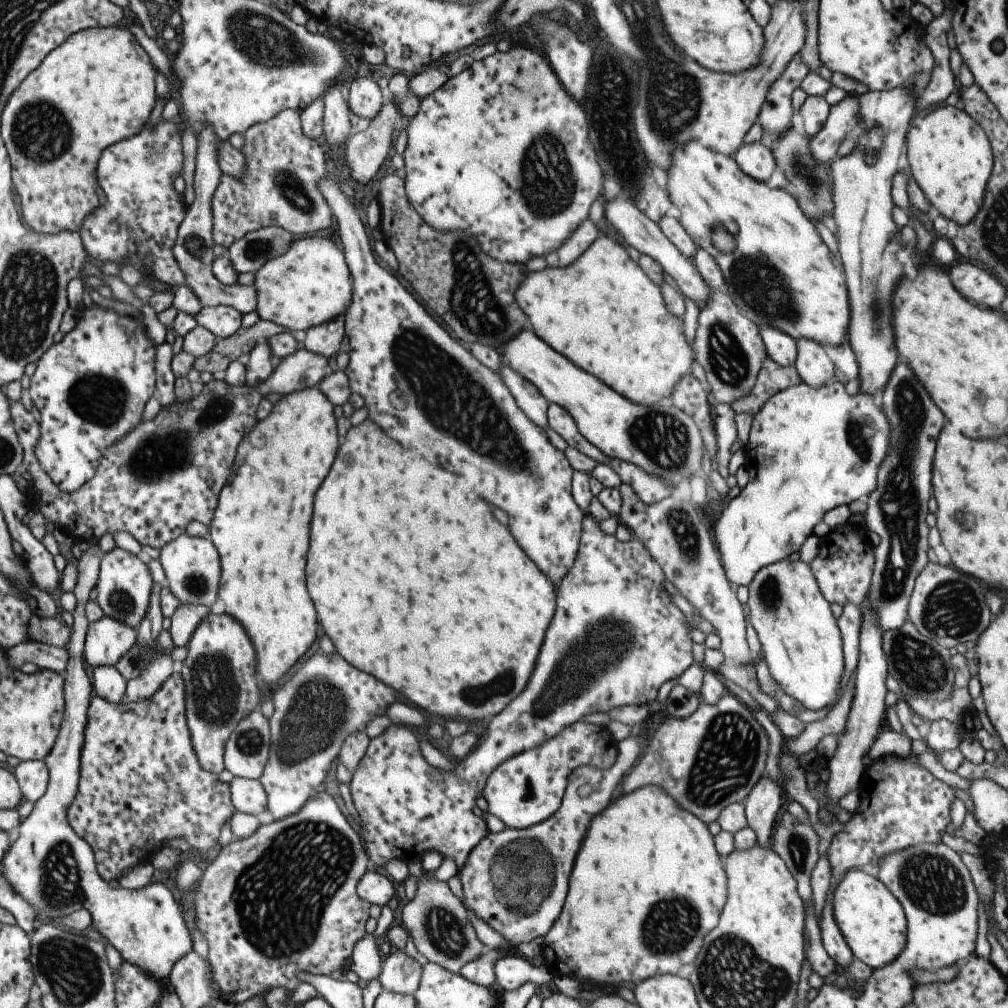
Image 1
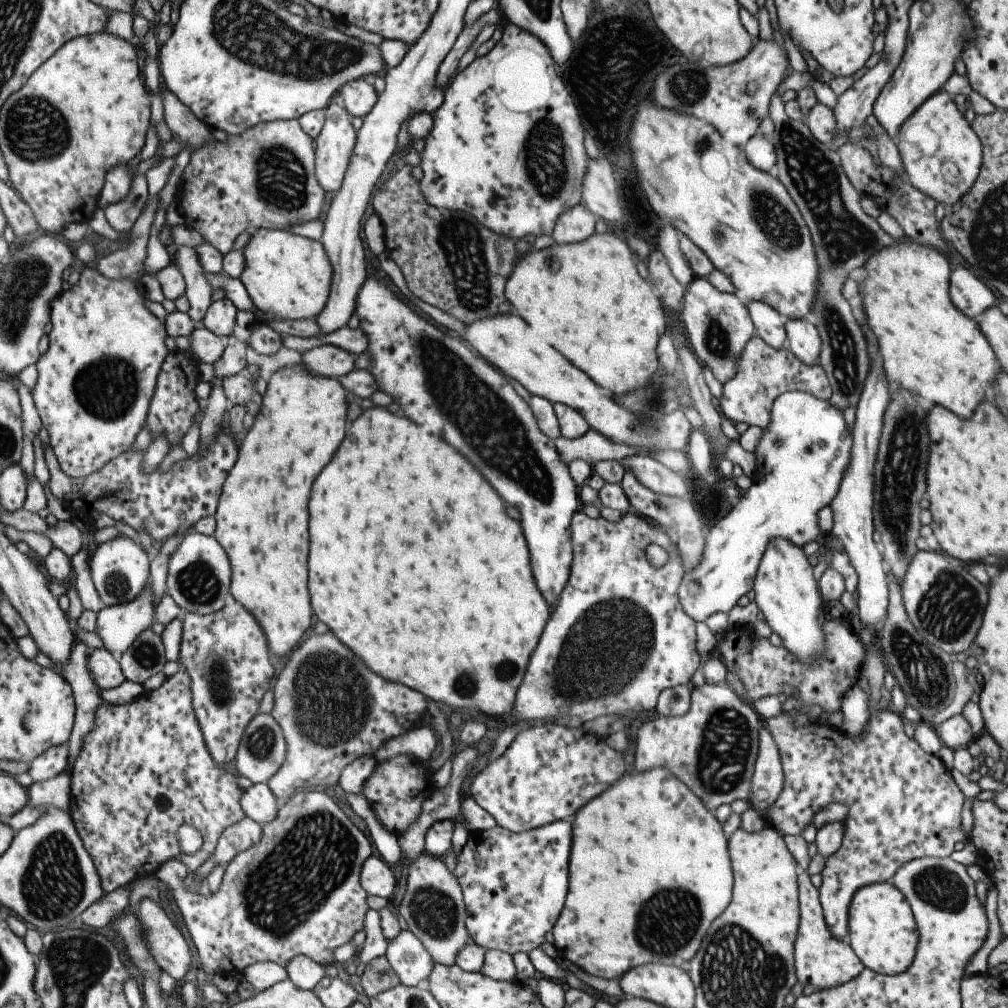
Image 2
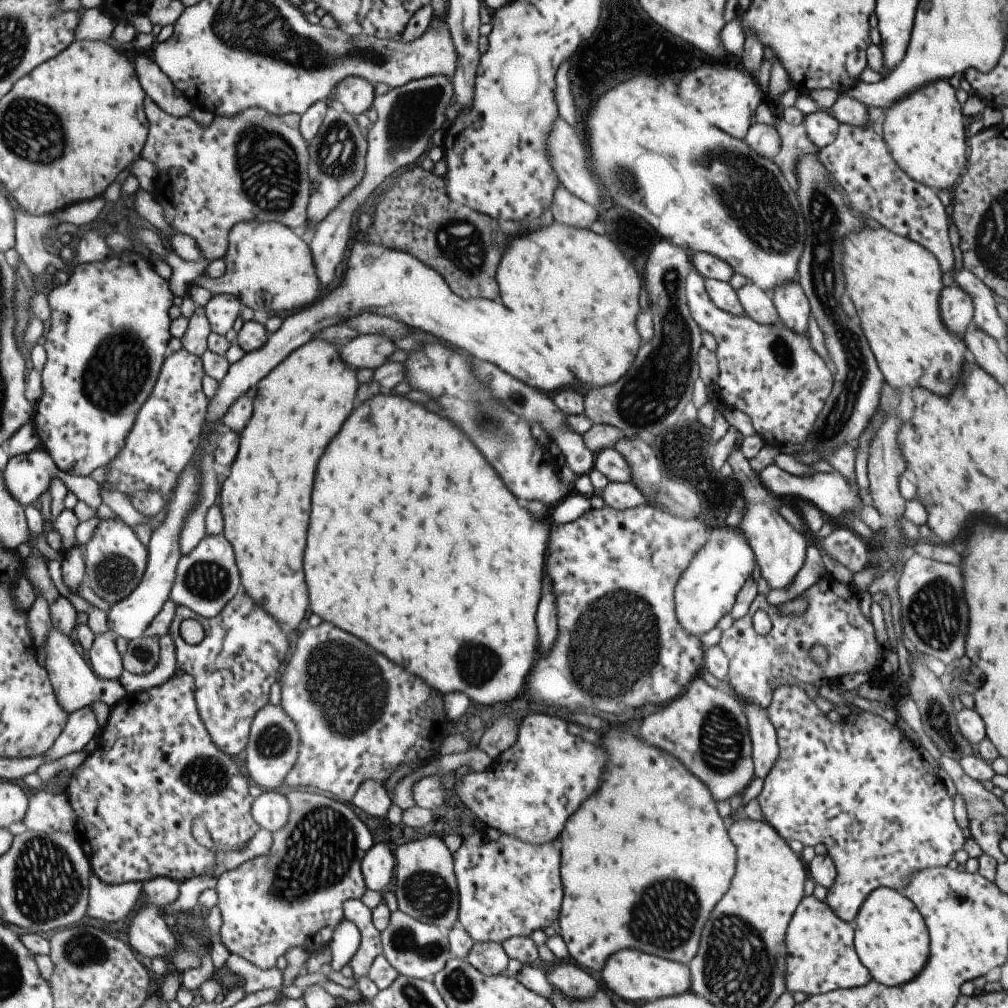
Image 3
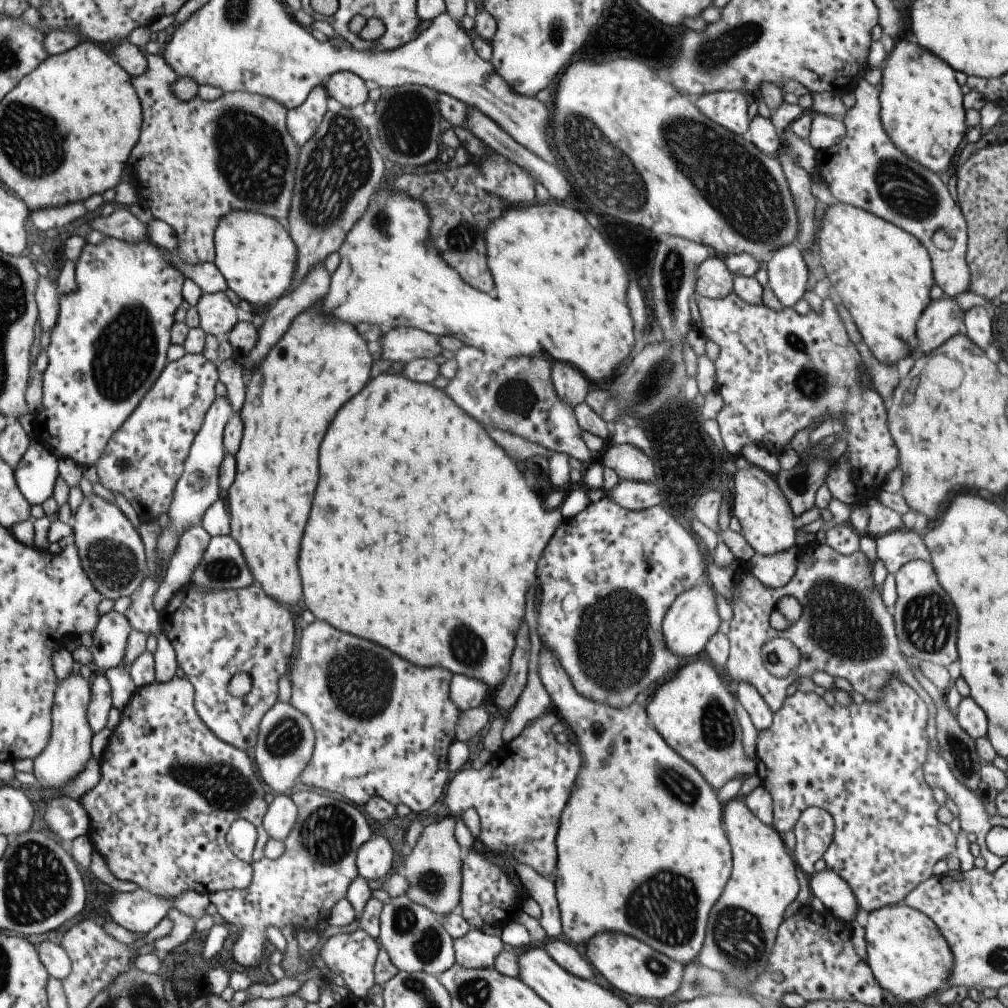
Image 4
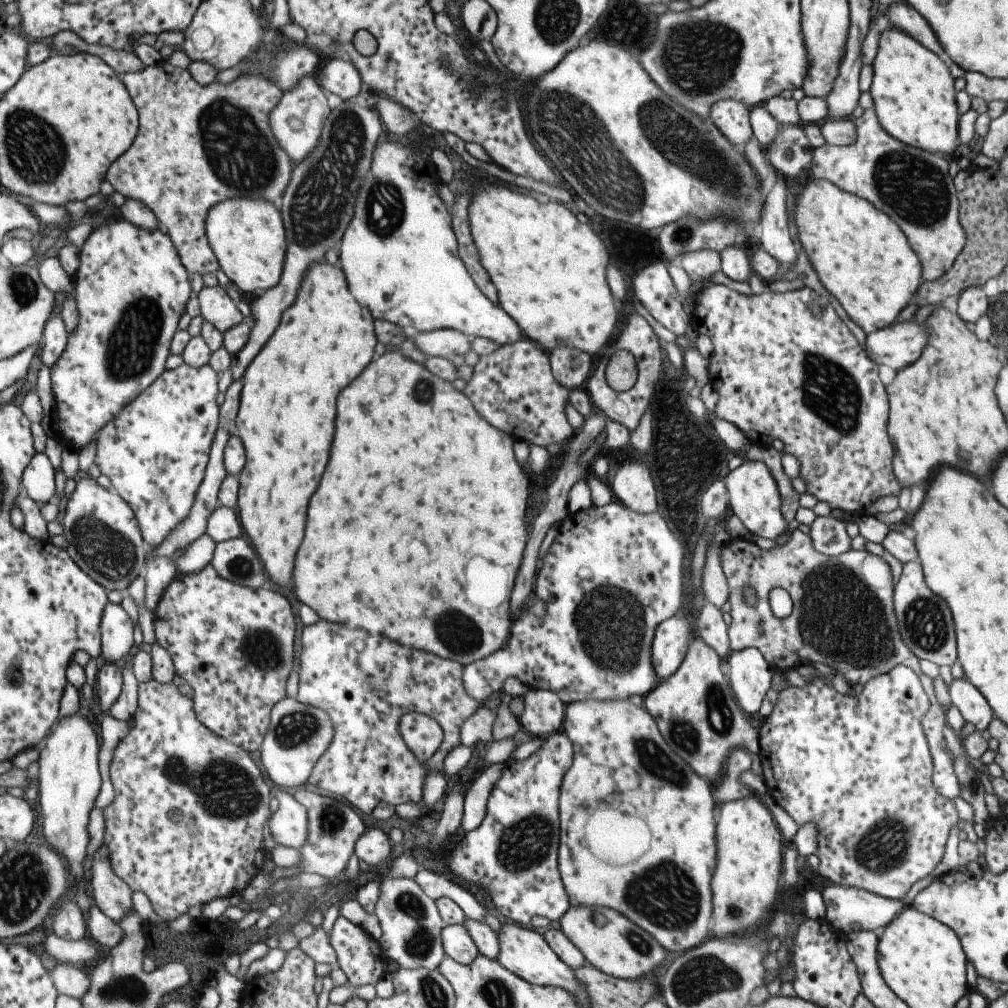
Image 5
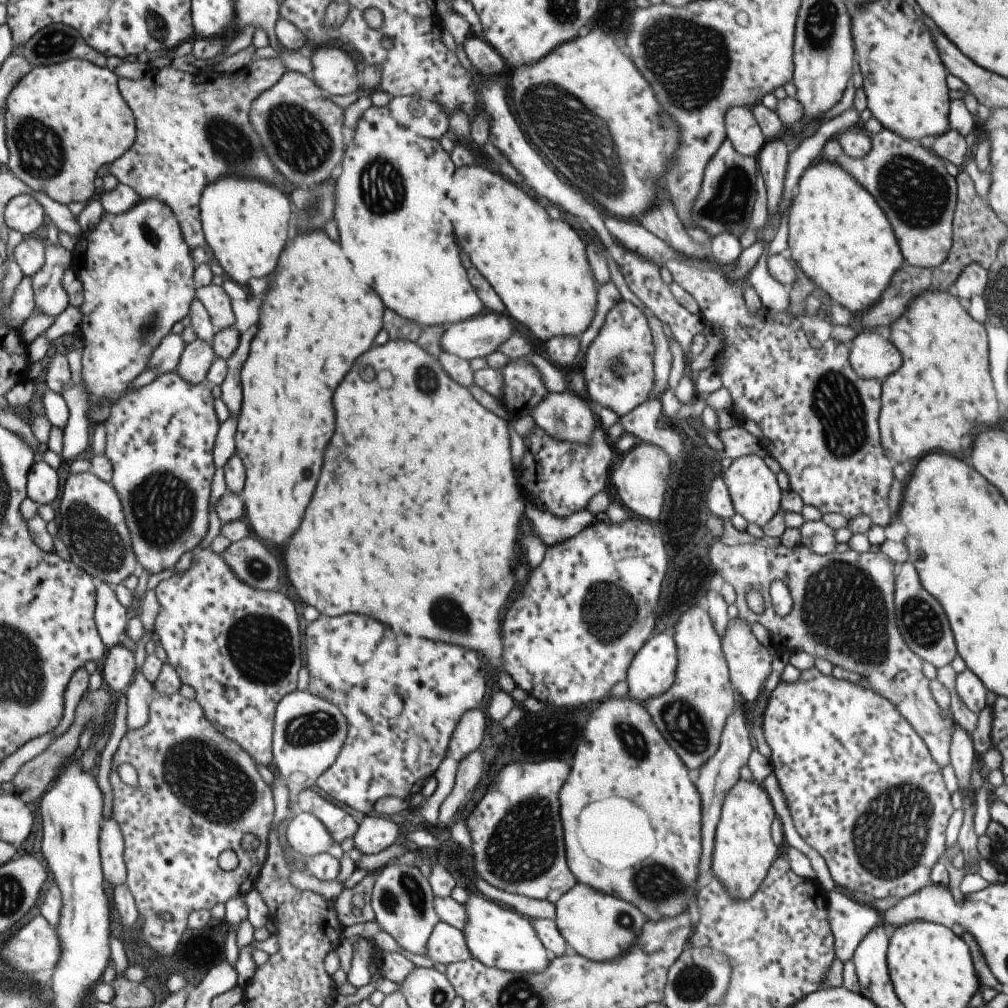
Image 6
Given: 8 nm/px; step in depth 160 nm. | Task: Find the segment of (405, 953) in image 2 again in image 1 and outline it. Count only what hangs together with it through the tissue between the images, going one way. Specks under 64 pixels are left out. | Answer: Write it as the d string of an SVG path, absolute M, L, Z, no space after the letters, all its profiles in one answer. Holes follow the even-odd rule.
M392 950L384 957L377 980L381 990L393 994L413 995L419 985L422 964L403 951Z

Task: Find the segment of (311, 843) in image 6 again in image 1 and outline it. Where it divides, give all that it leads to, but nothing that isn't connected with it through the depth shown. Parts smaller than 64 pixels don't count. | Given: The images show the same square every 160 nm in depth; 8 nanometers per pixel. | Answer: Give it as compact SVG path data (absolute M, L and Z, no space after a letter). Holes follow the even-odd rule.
M234 777L229 786L229 796L234 811L257 816L265 812L267 800L258 780Z

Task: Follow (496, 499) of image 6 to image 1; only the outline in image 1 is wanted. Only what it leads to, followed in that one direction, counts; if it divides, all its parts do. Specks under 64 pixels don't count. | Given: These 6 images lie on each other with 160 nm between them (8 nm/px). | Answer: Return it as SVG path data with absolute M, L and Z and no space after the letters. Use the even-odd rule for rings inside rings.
M371 420L362 421L359 426L349 428L325 480L315 492L305 580L323 632L331 638L335 650L347 664L371 674L393 690L399 690L405 700L429 714L437 714L445 720L456 719L467 723L495 716L523 690L533 670L545 628L555 612L555 592L551 584L523 554L523 550L519 550L509 530L493 518L487 502L481 500L473 492L473 488L467 488L461 476L455 476L453 472L423 460L417 452L411 452L409 448L403 450L399 442L389 438Z

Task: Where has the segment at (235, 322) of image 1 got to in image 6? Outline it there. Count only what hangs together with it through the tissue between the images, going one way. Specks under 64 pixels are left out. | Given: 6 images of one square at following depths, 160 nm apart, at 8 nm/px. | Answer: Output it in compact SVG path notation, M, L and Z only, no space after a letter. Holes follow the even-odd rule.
M205 285L194 289L197 297L205 307L210 323L215 332L231 327L234 323L234 314L230 305L230 298L221 286Z

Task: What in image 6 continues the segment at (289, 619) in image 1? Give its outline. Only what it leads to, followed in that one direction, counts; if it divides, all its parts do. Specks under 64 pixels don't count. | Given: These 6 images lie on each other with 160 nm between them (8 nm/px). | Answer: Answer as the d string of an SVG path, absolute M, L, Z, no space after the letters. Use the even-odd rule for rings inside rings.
M309 230L293 236L291 244L283 248L277 270L261 298L259 328L251 338L249 356L240 368L243 400L236 420L234 452L244 466L245 480L240 497L249 529L257 538L275 546L287 542L299 526L311 498L323 448L333 434L333 388L351 368L351 362L371 348L375 334L382 328L385 306L369 287L369 278L359 272L353 260L347 260L347 254L343 254L337 242L327 238L321 230Z

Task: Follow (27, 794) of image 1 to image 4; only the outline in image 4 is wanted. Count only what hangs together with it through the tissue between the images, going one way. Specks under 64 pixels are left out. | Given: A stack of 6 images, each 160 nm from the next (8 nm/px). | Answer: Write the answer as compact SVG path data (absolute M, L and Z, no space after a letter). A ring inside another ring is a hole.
M103 674L93 676L91 681L90 702L85 712L87 726L91 728L91 734L95 734L105 728L107 713L112 707L109 684Z

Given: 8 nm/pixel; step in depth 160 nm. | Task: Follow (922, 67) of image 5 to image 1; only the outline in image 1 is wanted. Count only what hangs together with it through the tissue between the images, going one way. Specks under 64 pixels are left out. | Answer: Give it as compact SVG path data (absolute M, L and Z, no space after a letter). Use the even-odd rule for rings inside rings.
M946 104L933 105L910 118L905 144L909 174L933 212L957 225L969 222L981 206L993 164L983 129L964 110Z

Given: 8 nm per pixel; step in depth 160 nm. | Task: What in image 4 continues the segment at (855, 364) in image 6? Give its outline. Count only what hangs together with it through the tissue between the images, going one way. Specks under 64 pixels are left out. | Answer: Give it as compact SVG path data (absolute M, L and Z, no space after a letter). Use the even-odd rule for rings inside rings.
M947 296L931 301L917 317L914 337L919 353L930 353L958 332L964 311L950 299Z

